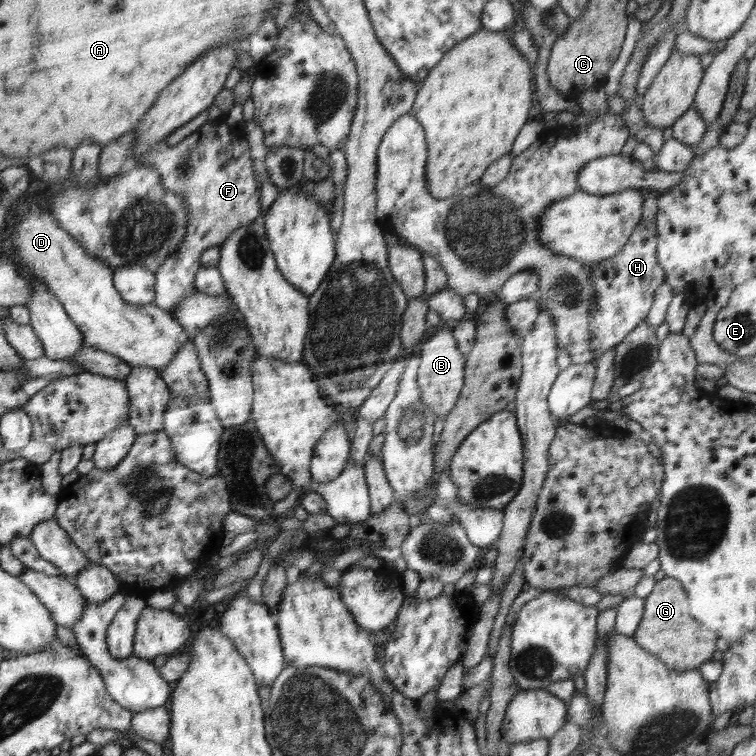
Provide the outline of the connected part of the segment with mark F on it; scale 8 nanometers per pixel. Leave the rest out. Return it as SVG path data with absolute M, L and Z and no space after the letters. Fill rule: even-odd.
M226 114L206 121L195 132L174 146L162 140L142 155L142 167L158 172L162 188L184 198L188 210L188 227L176 253L160 265L155 274L153 303L160 309L173 312L186 295L192 295L195 278L201 267L204 250L221 245L230 233L246 226L261 215L260 187L254 179L250 143L243 128L232 129L226 124ZM220 148L220 162L218 162Z

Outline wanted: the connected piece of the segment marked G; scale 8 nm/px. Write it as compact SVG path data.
M665 576L645 598L642 620L632 636L638 646L654 654L658 660L675 671L697 669L704 662L710 661L717 649L716 640L719 636L715 633L712 642L708 642L710 634L694 634L688 630L688 607L688 596L682 583L676 578Z

